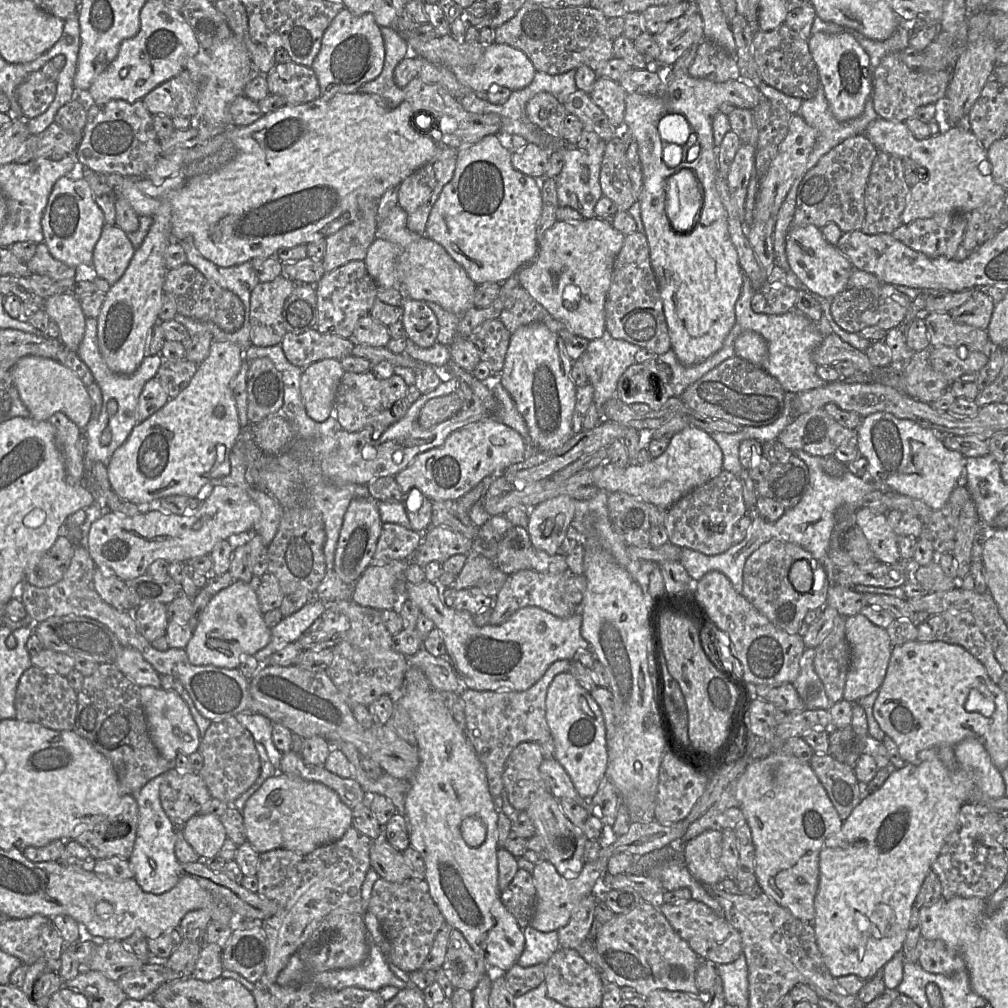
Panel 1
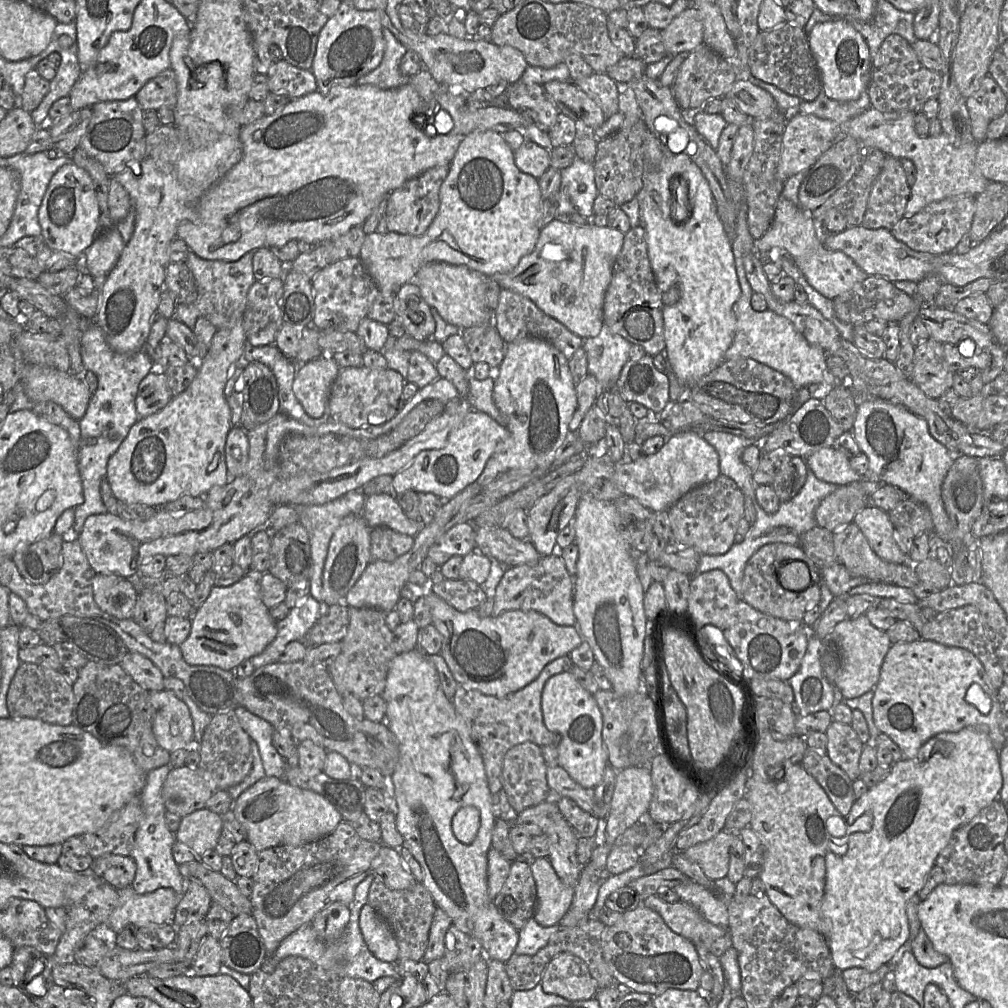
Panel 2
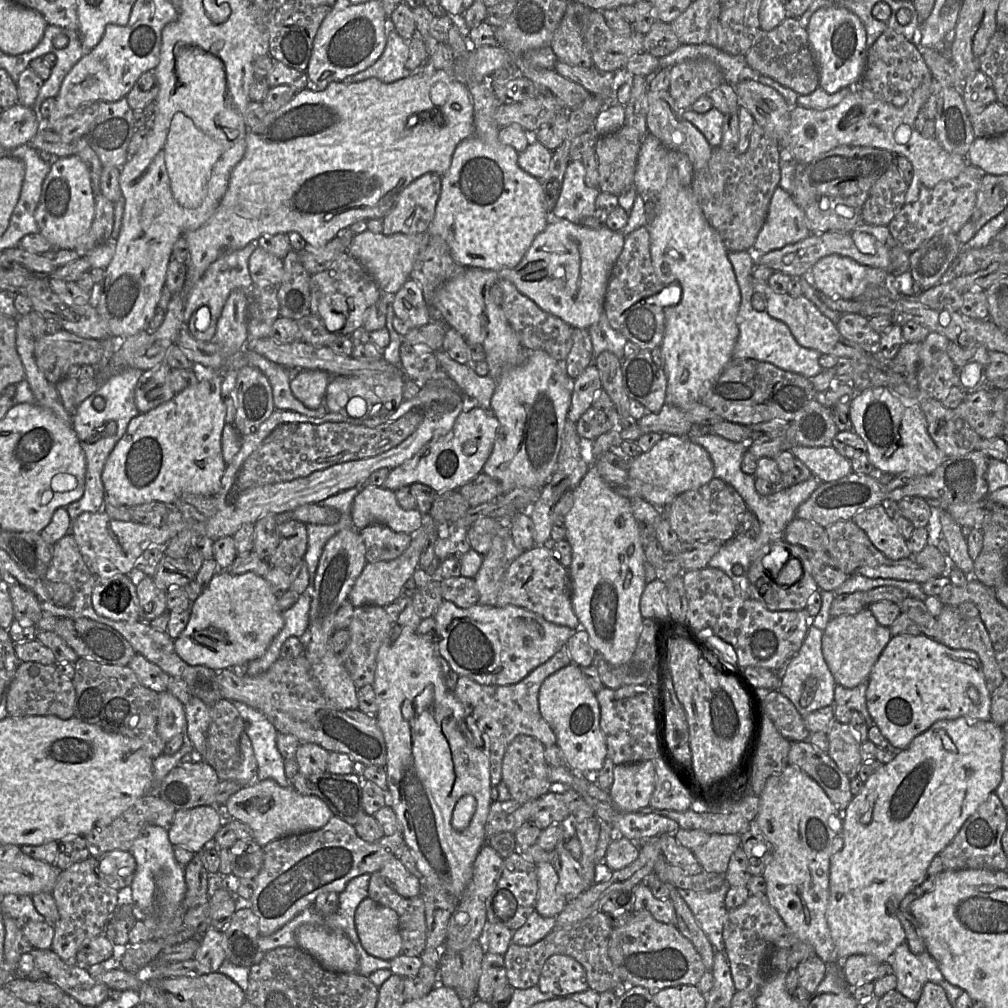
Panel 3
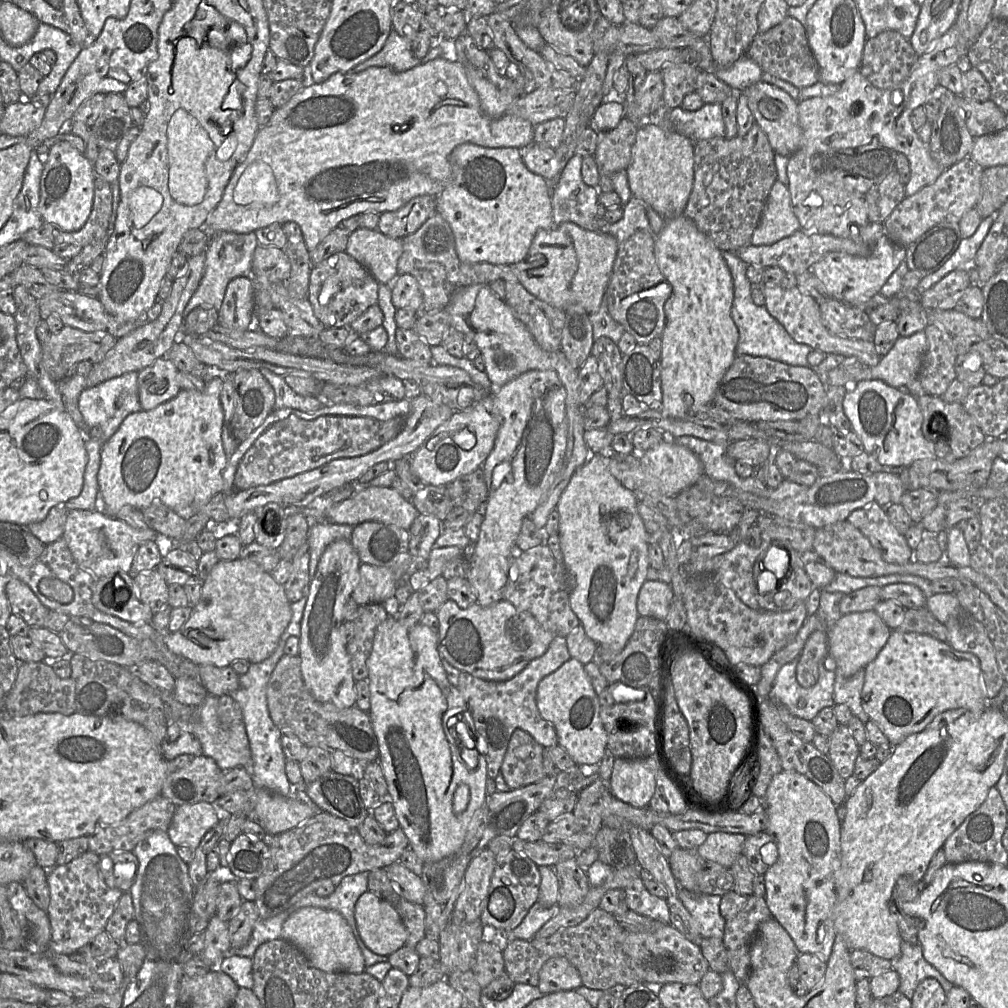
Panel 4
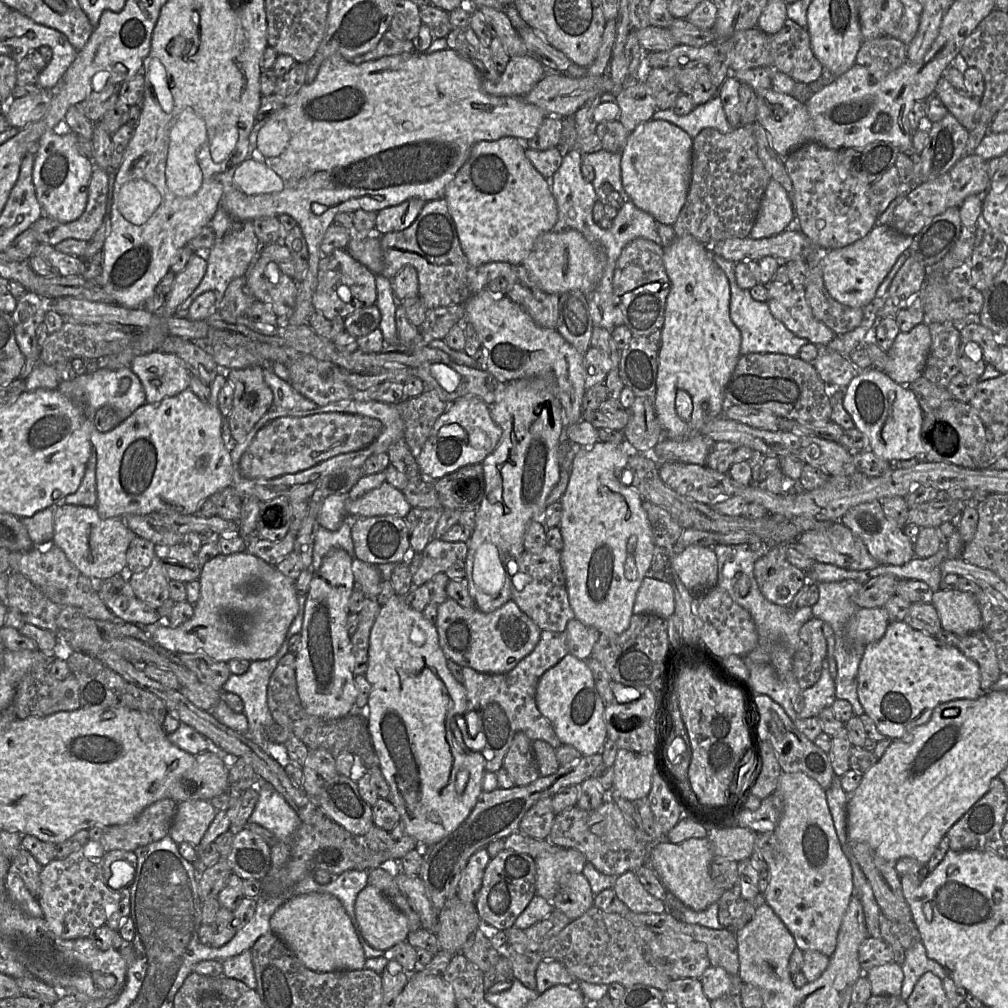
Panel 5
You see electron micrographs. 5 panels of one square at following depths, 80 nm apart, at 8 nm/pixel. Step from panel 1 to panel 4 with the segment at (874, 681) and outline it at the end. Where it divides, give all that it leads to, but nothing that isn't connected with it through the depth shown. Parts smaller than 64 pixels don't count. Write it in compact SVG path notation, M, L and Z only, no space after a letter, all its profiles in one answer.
M874 610L844 614L827 631L828 655L844 677L851 677L877 657L891 631Z

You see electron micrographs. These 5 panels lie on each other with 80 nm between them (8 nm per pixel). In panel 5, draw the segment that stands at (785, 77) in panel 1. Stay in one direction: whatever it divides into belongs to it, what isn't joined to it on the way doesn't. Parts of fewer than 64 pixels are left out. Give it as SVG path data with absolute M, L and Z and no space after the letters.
M786 18L782 28L768 35L773 65L795 82L810 84L817 81L823 66L811 49L808 31Z

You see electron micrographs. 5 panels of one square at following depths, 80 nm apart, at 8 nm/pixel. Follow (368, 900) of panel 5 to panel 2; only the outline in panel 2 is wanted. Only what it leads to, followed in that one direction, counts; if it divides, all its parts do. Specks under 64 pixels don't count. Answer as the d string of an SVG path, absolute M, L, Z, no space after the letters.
M368 903L361 909L359 927L368 949L377 959L390 963L398 959L398 944L389 925Z

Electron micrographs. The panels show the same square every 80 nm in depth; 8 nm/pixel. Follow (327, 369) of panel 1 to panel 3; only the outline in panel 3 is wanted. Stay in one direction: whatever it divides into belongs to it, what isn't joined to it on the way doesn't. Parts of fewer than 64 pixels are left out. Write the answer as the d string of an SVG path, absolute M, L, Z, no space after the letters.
M298 370L299 372L291 378L290 381L290 388L293 395L301 401L307 408L315 409L318 408L322 403L324 403L324 397L326 393L327 386L330 382L331 376L337 375L330 375L326 371L323 370Z

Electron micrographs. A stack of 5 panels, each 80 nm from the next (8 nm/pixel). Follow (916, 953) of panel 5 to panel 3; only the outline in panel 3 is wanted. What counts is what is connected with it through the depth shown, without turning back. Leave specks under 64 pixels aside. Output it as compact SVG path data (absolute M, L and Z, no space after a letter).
M906 942L896 948L890 963L891 972L897 977L896 990L915 1003L920 999L922 988L927 982L940 985L952 1007L964 992L944 978L936 960L927 951L913 954Z

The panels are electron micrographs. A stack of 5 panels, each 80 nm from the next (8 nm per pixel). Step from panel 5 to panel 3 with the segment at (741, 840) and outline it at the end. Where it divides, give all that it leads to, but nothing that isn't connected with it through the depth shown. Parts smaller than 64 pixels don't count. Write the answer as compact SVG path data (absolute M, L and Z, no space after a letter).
M712 834L709 840L692 850L703 870L725 874L730 858L741 845L741 835Z

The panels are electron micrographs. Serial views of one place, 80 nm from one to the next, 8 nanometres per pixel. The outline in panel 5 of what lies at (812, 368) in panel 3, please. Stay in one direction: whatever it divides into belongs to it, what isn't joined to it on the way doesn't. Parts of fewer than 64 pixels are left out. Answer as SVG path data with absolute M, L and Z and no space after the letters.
M713 255L716 264L724 271L731 290L730 318L741 333L740 356L751 353L774 353L798 357L802 346L810 343L788 330L782 322L776 319L766 302L759 302L751 297L749 290L741 289L735 277L736 263L730 262L719 255Z

